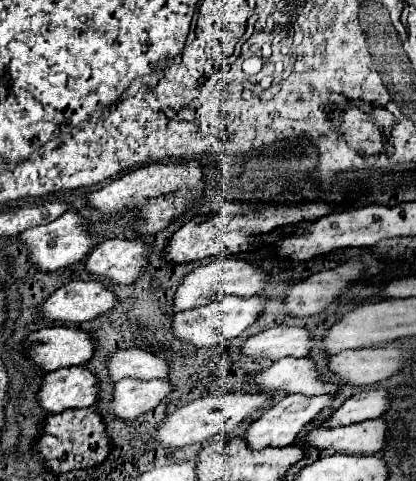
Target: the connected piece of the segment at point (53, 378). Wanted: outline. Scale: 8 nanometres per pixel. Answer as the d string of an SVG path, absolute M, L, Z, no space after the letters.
M67 367L43 377L39 391L39 403L51 413L63 413L65 409L81 409L97 403L99 377L85 367Z

